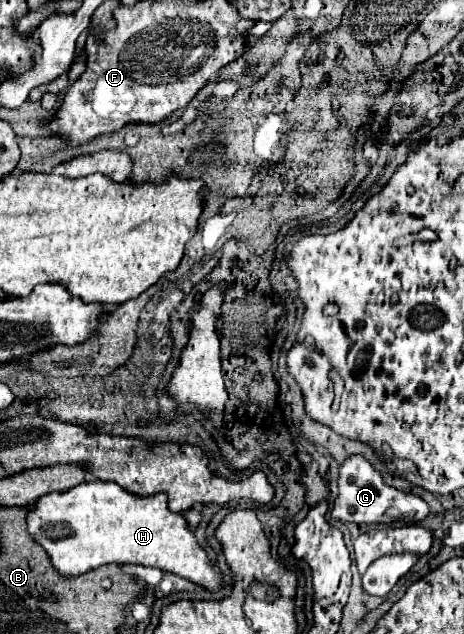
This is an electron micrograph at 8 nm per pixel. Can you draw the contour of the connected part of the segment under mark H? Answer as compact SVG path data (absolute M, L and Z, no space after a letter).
M102 480L82 482L64 492L44 494L30 510L28 532L34 536L34 540L38 540L46 548L50 560L54 562L54 568L58 568L62 576L80 576L98 566L116 562L116 564L154 566L164 572L172 572L180 578L186 578L194 584L200 584L210 592L218 592L224 586L222 572L212 564L208 552L200 546L194 532L188 528L188 520L184 518L184 514L170 512L168 496L164 492L158 492L154 496L136 496L114 482L102 482Z

